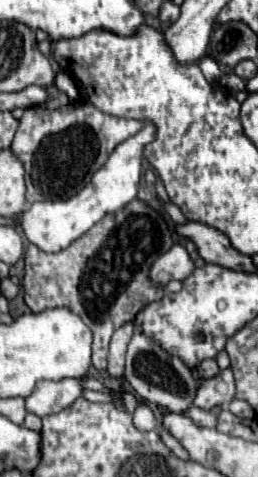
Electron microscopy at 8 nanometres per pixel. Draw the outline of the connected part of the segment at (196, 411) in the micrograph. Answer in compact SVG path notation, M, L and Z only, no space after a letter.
M189 407L185 415L197 425L197 427L215 427L215 415L209 411L201 411L199 407Z

